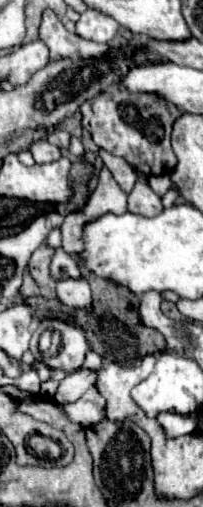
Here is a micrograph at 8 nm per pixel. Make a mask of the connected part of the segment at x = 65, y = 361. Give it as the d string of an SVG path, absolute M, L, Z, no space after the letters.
M51 320L51 322L55 322L53 330L61 332L61 350L57 356L45 358L43 362L51 362L51 368L59 368L65 372L73 372L73 370L81 368L85 354L89 352L83 330L77 326L59 322L59 320Z

